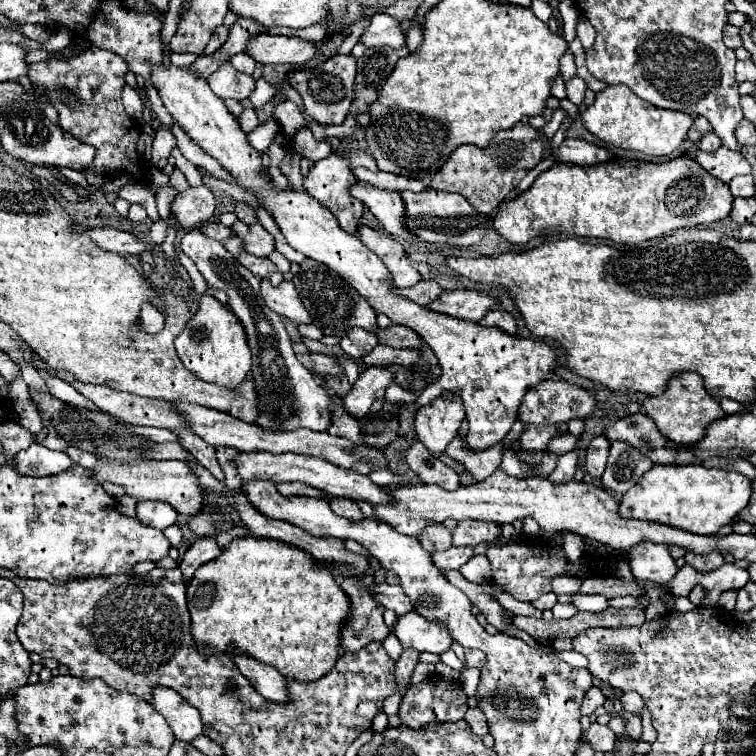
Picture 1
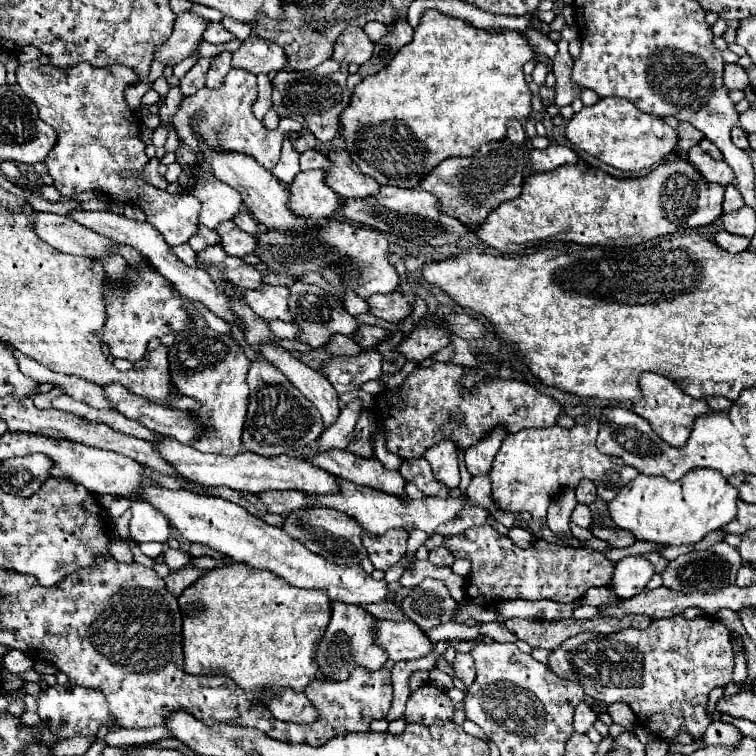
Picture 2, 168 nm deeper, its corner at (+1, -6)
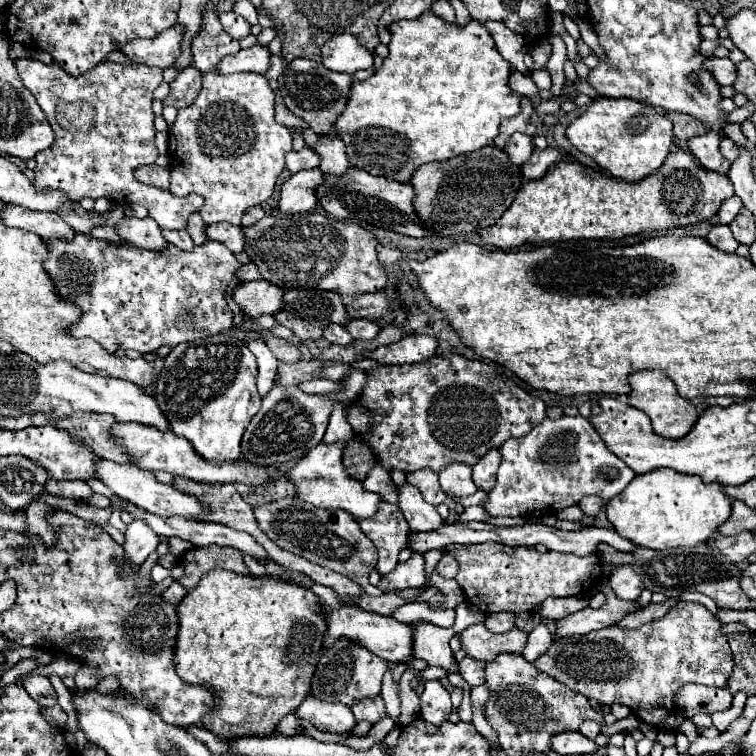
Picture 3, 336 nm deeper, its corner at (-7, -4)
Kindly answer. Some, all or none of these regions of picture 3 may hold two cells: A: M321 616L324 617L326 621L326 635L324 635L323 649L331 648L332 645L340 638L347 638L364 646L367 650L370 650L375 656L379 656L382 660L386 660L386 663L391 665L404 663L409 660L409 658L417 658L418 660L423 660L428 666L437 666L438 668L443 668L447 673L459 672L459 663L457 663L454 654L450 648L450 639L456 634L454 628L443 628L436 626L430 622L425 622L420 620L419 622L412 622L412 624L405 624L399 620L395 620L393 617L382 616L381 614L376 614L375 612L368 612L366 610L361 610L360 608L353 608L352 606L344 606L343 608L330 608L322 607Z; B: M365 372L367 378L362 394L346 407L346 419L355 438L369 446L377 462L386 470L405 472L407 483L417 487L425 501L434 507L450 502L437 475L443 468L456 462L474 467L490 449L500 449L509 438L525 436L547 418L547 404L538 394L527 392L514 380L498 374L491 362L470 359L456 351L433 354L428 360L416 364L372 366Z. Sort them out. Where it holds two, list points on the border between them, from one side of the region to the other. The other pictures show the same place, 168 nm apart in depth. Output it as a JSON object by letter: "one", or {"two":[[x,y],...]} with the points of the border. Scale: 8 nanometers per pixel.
{"A":{"two":[[408,625],[411,627],[410,657]]},"B":{"two":[[436,473],[426,467],[416,469],[407,475]]}}

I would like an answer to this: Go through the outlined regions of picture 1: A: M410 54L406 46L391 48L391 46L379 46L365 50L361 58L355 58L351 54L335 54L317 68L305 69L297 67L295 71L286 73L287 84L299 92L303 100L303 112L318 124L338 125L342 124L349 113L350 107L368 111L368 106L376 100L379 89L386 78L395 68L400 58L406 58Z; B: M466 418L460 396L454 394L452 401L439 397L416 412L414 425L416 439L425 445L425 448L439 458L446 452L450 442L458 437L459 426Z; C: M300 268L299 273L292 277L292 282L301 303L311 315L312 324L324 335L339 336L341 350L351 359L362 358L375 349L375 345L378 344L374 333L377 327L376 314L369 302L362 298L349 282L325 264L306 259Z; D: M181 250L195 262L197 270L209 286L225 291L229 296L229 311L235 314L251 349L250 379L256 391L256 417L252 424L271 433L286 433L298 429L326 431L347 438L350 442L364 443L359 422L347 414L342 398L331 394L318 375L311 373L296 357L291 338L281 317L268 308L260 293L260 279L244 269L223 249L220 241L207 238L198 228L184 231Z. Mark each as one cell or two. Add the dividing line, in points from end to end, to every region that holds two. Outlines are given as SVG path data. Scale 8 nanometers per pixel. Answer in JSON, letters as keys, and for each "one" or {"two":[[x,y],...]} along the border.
{"A":{"two":[[357,59],[353,81],[352,106]]},"B":"one","C":{"two":[[373,331],[355,326],[350,328],[340,338]]},"D":{"two":[[331,395],[329,399],[329,423],[326,431]]}}

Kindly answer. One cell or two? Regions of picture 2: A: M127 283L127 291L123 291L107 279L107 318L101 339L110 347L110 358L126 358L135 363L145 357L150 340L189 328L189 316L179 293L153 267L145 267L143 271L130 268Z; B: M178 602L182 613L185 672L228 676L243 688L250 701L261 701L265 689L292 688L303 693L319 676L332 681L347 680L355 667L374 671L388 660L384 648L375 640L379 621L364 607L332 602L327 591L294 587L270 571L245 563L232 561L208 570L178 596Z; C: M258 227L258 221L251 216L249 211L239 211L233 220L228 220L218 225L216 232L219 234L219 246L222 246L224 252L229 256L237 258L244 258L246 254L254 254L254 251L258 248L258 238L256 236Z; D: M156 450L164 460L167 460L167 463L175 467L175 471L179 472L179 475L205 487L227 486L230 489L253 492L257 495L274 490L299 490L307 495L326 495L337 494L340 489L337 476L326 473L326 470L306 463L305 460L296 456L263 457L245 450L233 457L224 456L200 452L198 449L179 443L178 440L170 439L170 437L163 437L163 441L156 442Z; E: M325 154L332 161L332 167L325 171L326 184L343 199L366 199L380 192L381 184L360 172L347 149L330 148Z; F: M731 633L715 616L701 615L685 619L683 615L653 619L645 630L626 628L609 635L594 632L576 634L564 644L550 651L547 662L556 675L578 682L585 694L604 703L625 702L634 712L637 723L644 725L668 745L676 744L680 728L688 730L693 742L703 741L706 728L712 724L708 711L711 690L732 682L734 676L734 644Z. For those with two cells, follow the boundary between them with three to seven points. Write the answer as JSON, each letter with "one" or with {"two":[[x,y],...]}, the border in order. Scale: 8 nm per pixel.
{"A":"one","B":{"two":[[332,602],[330,619],[322,639],[314,652],[314,658],[318,665],[318,676]]},"C":{"two":[[232,221],[244,231],[255,235]]},"D":"one","E":"one","F":"one"}

